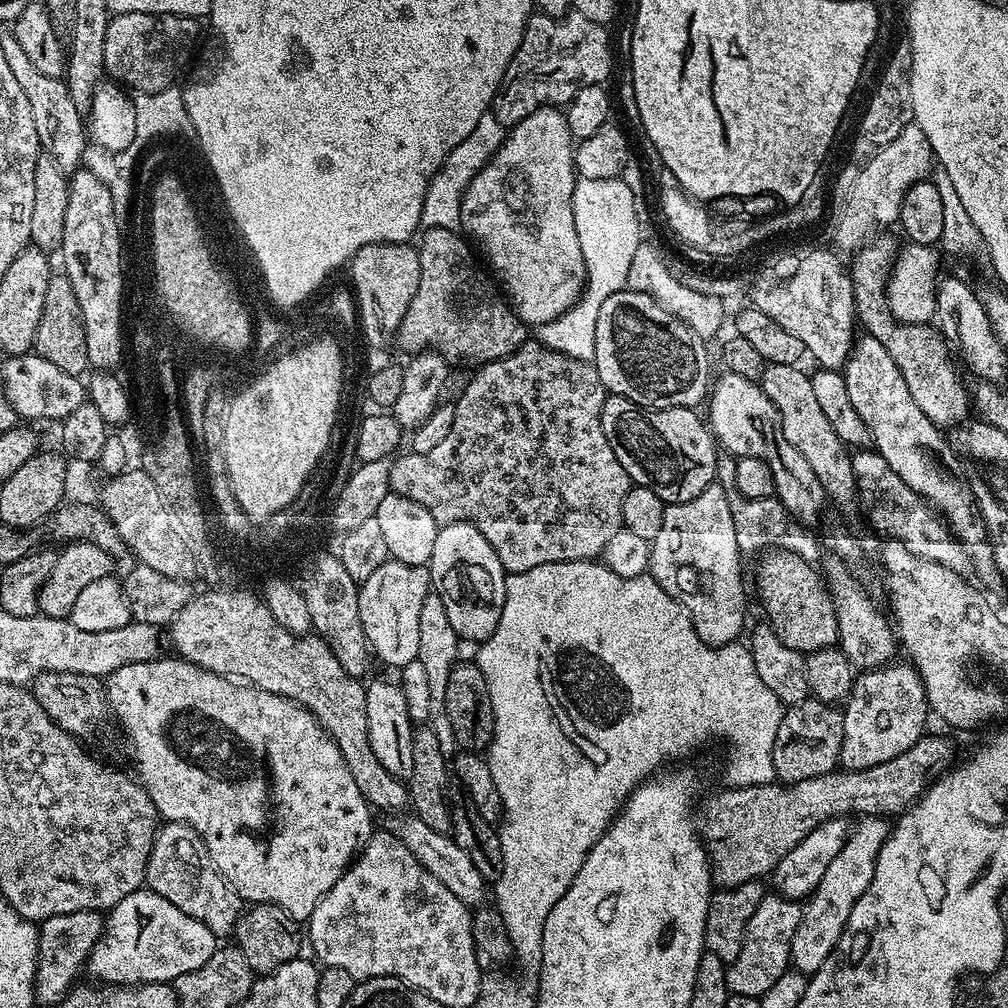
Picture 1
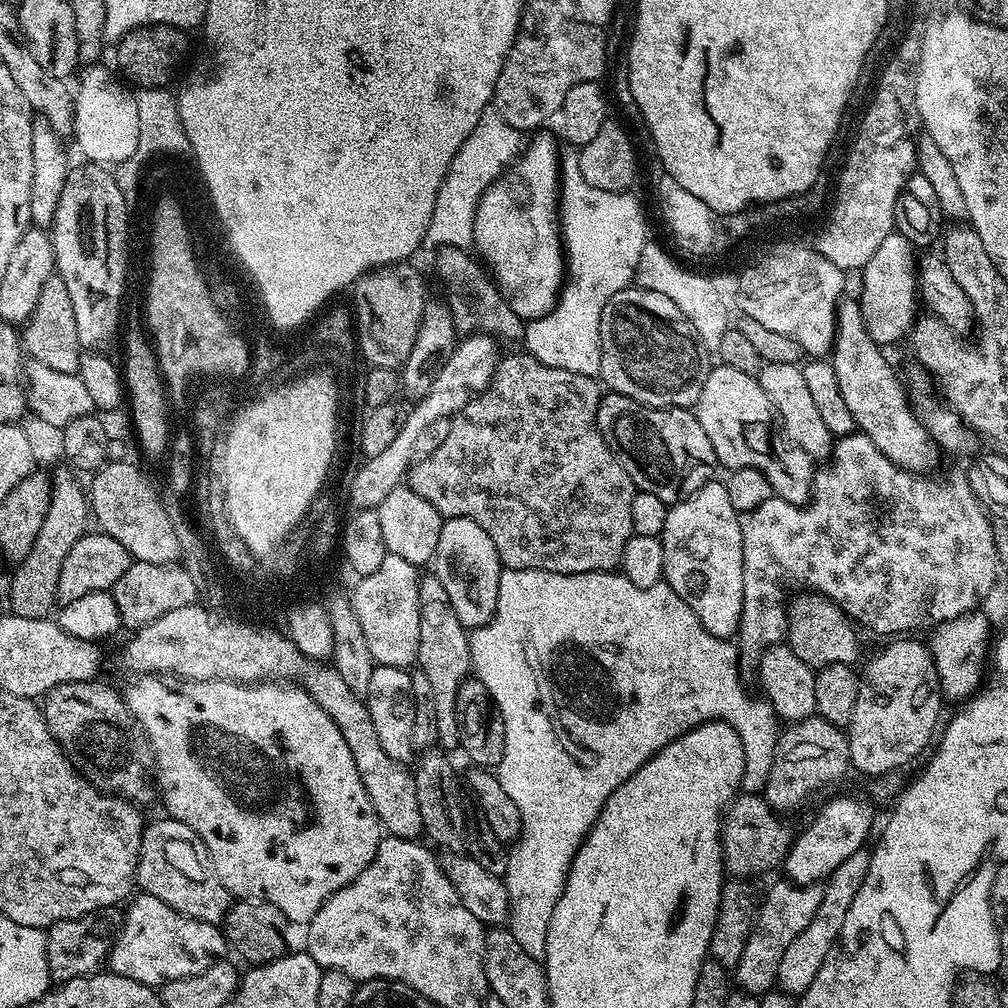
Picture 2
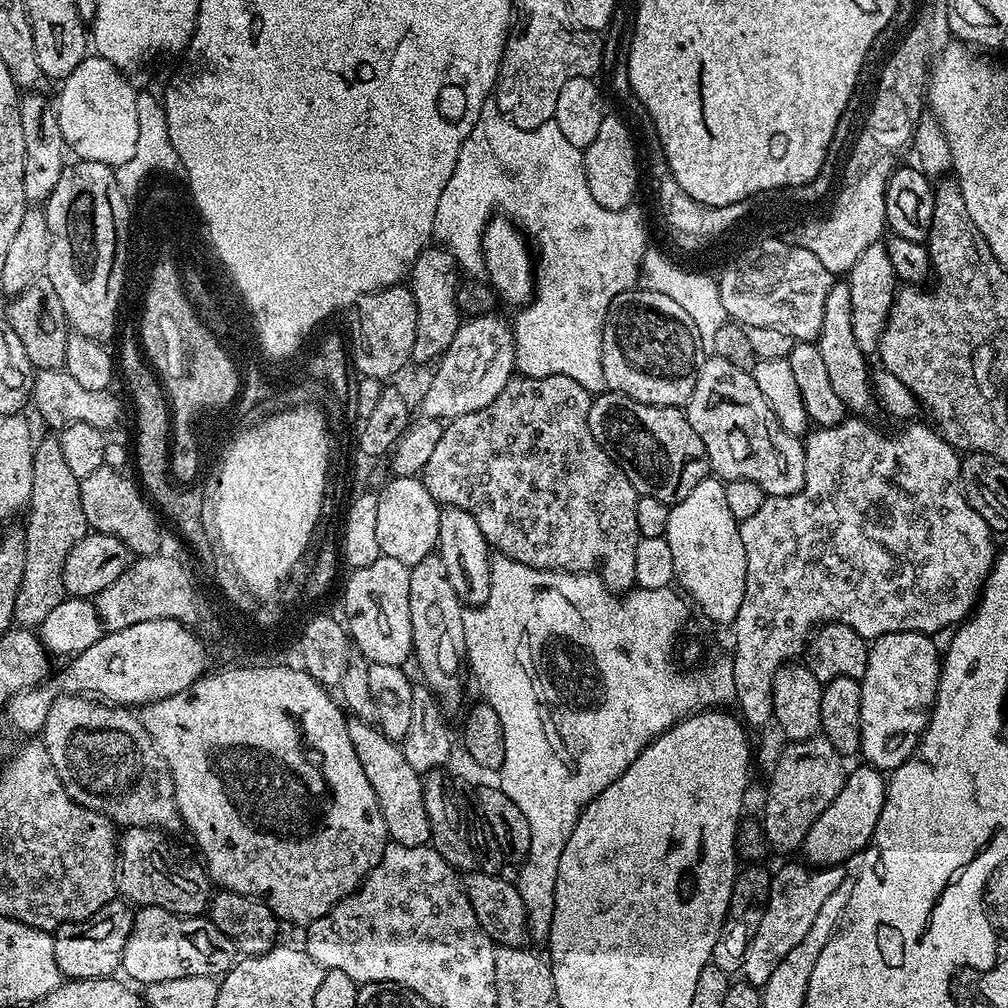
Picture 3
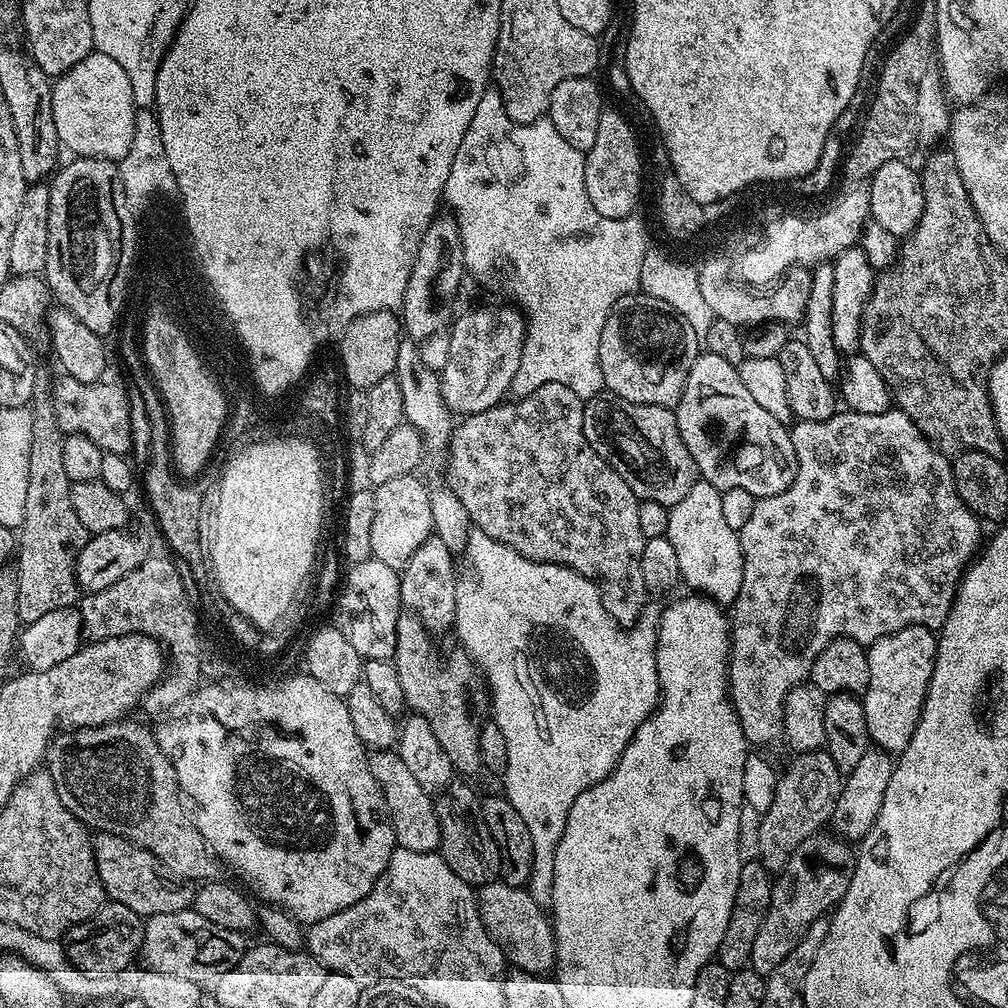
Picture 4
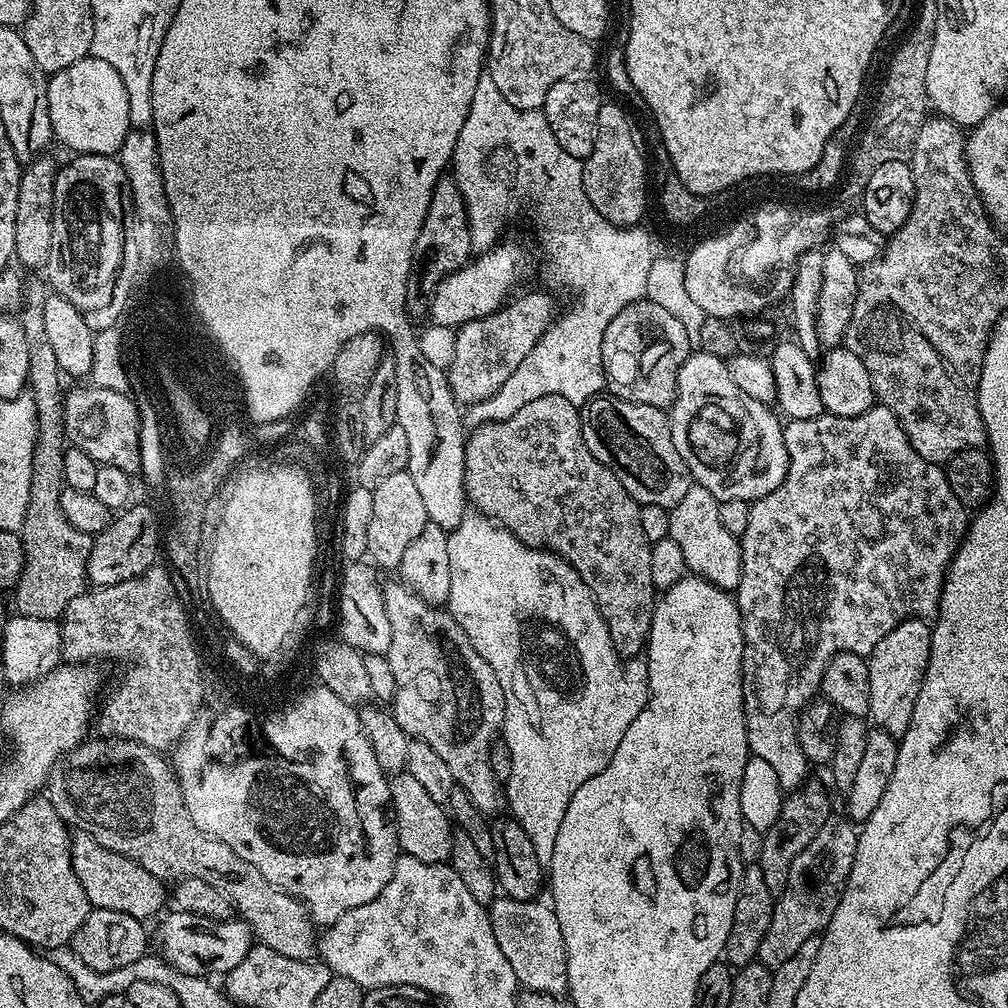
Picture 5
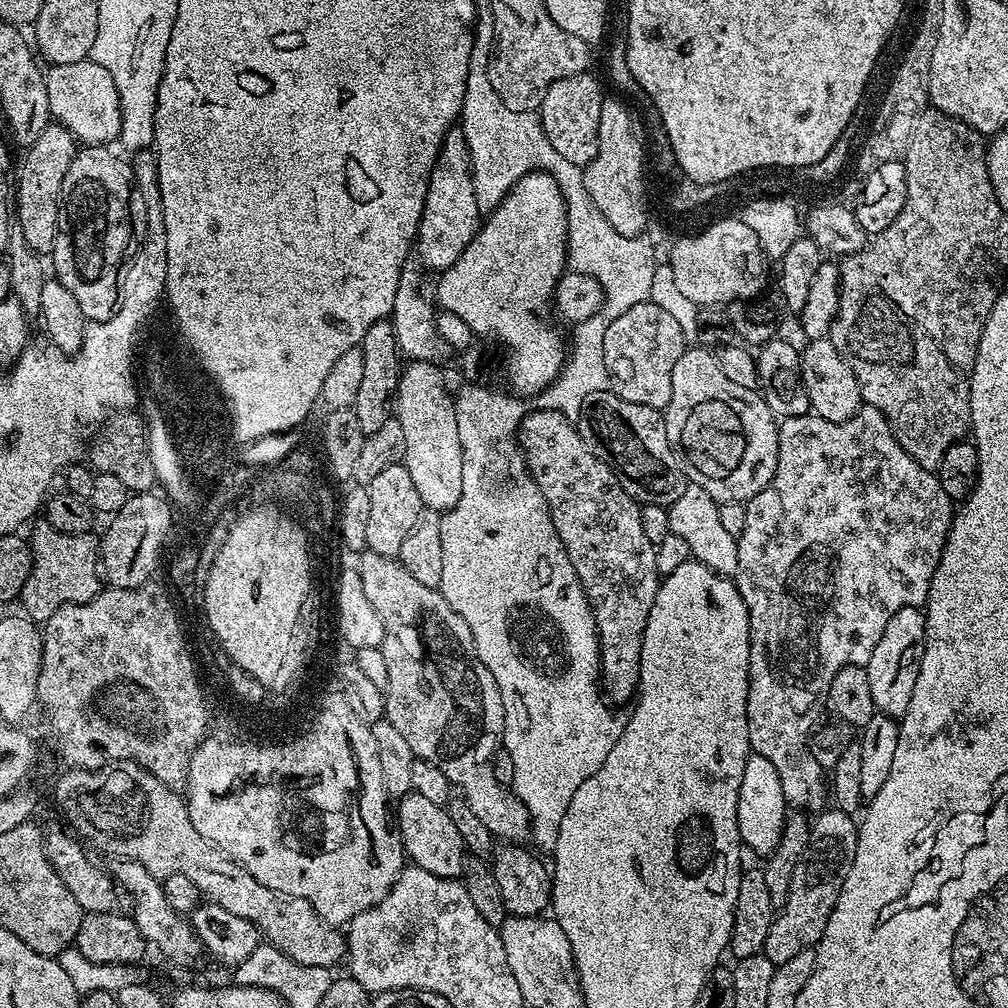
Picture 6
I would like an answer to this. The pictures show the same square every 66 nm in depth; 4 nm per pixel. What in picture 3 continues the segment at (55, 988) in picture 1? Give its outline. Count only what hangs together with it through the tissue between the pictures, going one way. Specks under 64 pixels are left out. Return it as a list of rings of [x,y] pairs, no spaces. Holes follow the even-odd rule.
[[[123,899],[111,900],[102,910],[98,910],[88,920],[75,920],[69,924],[61,924],[56,929],[54,942],[54,962],[58,962],[61,977],[70,980],[102,980],[121,971],[122,954],[126,950],[126,942],[132,933],[133,909]]]

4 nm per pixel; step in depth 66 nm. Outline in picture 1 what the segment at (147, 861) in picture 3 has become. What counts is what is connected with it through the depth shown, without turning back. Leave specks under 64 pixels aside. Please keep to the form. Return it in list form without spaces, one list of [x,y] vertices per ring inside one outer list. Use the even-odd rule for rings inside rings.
[[[168,822],[157,831],[144,878],[150,891],[166,898],[166,902],[174,902],[182,914],[198,918],[198,922],[205,924],[216,937],[233,935],[242,915],[240,895],[232,889],[222,873],[212,867],[204,840],[188,824]]]

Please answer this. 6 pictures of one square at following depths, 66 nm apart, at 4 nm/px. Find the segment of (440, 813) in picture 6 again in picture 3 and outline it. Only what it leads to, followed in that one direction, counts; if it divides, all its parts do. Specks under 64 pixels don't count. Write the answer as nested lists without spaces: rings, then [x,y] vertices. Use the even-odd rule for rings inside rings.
[[[349,719],[350,742],[354,742],[354,754],[358,754],[358,762],[362,762],[362,771],[370,778],[370,786],[374,786],[374,798],[378,798],[378,806],[382,810],[382,818],[386,822],[386,830],[391,843],[402,846],[425,846],[432,839],[430,818],[426,818],[426,806],[422,802],[424,782],[421,773],[416,772],[403,754],[397,741],[386,738],[379,727],[367,720]]]

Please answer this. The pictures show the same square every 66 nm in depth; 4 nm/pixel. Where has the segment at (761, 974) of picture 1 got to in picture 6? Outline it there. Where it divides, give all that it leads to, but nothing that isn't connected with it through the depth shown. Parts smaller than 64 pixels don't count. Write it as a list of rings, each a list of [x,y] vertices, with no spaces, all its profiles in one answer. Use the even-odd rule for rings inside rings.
[[[829,807],[815,817],[811,829],[808,848],[798,866],[794,866],[794,878],[790,878],[790,894],[773,915],[770,934],[766,934],[762,954],[775,965],[819,944],[826,930],[826,922],[830,922],[830,914],[838,902],[842,882],[846,882],[846,874],[850,874],[850,866],[854,862],[858,824],[851,815],[838,807]]]

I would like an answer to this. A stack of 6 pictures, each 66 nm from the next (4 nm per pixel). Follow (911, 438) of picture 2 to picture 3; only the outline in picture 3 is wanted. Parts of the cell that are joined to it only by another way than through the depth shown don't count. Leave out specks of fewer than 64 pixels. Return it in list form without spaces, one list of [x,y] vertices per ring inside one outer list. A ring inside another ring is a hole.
[[[837,279],[830,286],[830,294],[826,294],[826,310],[822,310],[822,330],[818,337],[820,353],[826,365],[826,371],[830,373],[830,383],[834,385],[834,391],[838,393],[838,398],[842,398],[845,409],[852,414],[868,414],[874,408],[874,380],[868,376],[868,360],[869,357],[858,346],[858,342],[854,338],[854,326],[850,318],[850,290],[848,289],[847,279]]]

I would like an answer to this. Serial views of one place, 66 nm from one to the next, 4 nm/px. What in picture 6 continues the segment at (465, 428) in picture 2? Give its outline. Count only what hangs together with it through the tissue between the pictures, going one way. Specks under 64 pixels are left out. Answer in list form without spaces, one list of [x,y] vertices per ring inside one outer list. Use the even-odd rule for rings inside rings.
[[[532,412],[521,419],[518,429],[518,441],[520,440],[520,448],[524,451],[522,455],[523,463],[526,465],[527,471],[533,480],[536,481],[540,492],[544,496],[544,501],[548,507],[548,513],[552,519],[554,530],[558,534],[558,538],[563,542],[564,548],[568,552],[570,562],[574,566],[574,570],[578,574],[580,584],[584,588],[584,593],[593,605],[598,606],[598,623],[596,626],[596,636],[600,639],[600,678],[602,681],[602,692],[609,701],[616,700],[631,701],[637,693],[640,683],[640,659],[642,658],[642,638],[646,630],[646,622],[650,618],[650,606],[654,606],[654,598],[660,589],[660,581],[662,579],[658,570],[658,562],[656,561],[656,545],[650,542],[650,538],[646,538],[646,533],[642,530],[642,514],[640,513],[640,505],[637,504],[635,498],[630,494],[626,494],[626,490],[622,490],[622,486],[618,482],[616,475],[610,470],[610,466],[606,466],[606,462],[599,460],[597,456],[591,452],[586,446],[586,442],[582,442],[580,432],[577,430],[575,423],[571,419],[567,420],[560,412]]]

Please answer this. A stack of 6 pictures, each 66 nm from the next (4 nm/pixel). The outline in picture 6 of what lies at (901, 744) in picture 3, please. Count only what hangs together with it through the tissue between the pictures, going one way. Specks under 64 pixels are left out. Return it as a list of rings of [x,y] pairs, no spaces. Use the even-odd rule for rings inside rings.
[[[919,608],[898,610],[894,618],[886,622],[886,630],[882,630],[882,638],[878,638],[878,646],[874,646],[874,654],[870,654],[870,662],[866,666],[870,694],[874,694],[877,713],[893,718],[906,714],[906,706],[910,706],[910,698],[914,694],[914,682],[918,678],[925,638],[926,622]]]

